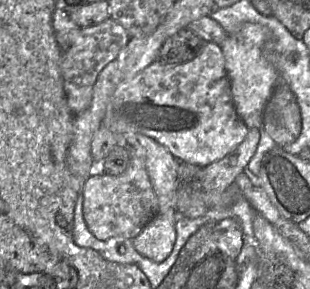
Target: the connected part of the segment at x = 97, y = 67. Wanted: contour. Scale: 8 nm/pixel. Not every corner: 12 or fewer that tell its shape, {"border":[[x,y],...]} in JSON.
{"border":[[111,17],[79,27],[62,51],[68,106],[90,106],[99,74],[129,39]]}

